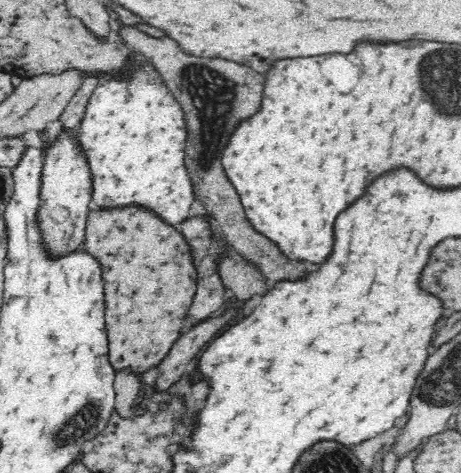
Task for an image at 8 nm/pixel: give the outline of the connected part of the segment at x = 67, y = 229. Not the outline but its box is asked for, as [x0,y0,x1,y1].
[35,133,92,261]

